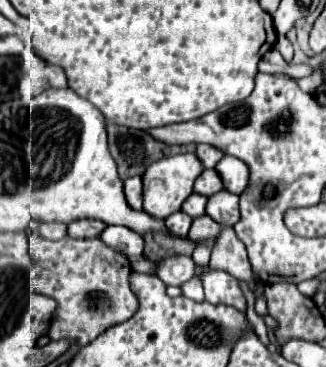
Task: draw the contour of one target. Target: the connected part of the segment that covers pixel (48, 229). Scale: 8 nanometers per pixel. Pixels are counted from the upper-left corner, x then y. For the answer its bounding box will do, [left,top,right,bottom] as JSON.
[30,222,68,238]

